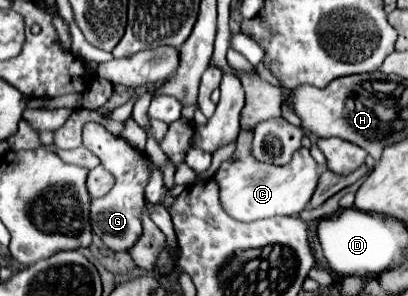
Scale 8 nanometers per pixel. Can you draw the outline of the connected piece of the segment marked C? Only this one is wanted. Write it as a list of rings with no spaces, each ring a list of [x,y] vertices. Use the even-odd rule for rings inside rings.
[[[242,133],[238,137],[238,147],[232,159],[220,165],[214,179],[220,187],[220,201],[230,217],[236,221],[256,221],[274,215],[298,215],[310,201],[318,185],[318,165],[308,149],[298,149],[292,161],[284,167],[260,163],[250,155],[252,133]]]

